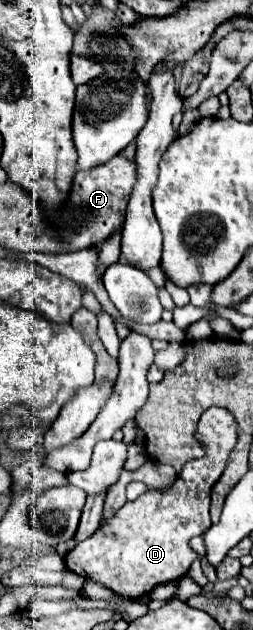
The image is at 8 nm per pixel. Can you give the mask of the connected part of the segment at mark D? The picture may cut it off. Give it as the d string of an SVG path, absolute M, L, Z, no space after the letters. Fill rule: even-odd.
M209 408L201 418L199 428L205 428L207 454L185 462L171 486L149 488L149 492L141 494L137 500L127 502L91 538L79 542L65 556L65 564L71 572L129 598L147 596L157 584L173 582L187 574L191 562L199 556L189 546L189 540L203 536L211 526L211 488L223 474L229 450L237 442L237 422L223 408Z

